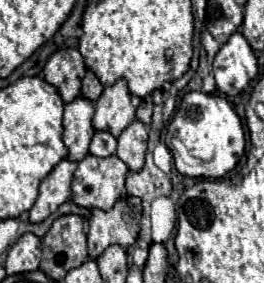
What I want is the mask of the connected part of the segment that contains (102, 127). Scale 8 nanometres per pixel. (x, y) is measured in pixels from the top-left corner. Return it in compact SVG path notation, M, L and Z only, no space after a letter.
M117 80L113 86L105 88L95 102L93 128L97 132L111 132L115 138L135 120L135 108L131 104L131 94L125 80Z

